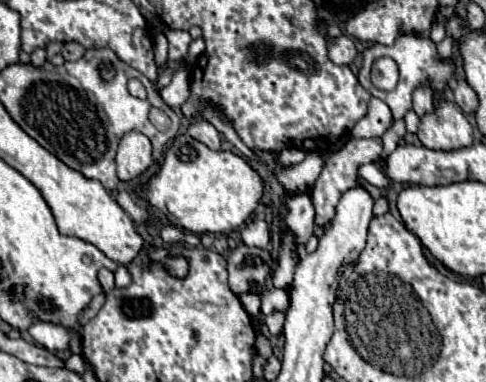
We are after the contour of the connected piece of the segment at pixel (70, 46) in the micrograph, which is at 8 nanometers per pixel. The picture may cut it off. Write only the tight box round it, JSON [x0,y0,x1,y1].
[61,42,85,60]

